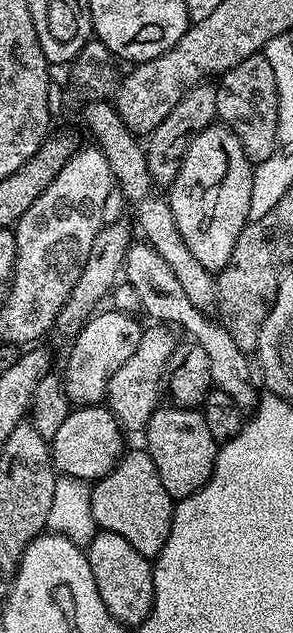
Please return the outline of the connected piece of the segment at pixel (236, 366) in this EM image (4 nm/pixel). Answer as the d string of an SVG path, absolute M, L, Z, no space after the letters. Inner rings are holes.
M146 242L130 243L125 254L123 276L128 284L135 286L135 290L139 294L141 312L153 319L150 321L161 326L170 324L174 329L182 328L189 335L186 337L192 343L203 346L203 351L206 352L211 365L214 388L223 390L225 394L231 394L231 398L235 398L235 402L242 410L252 410L257 407L259 391L257 392L257 384L253 381L255 368L250 357L243 350L239 350L239 346L235 346L235 338L231 338L231 334L227 334L225 327L212 315L205 315L191 304L186 291L179 286L174 271L167 266L167 262L151 245ZM249 360L251 365L249 365Z

